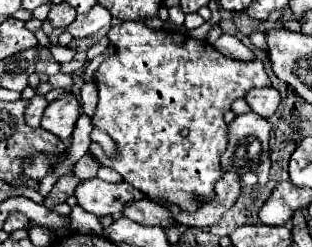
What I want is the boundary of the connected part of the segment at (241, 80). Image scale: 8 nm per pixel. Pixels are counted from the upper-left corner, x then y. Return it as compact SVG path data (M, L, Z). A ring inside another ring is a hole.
M127 21L111 27L107 33L115 53L105 57L95 73L99 89L99 105L93 115L93 127L103 129L119 147L115 159L105 157L101 145L91 145L91 155L105 167L115 169L125 183L139 189L145 197L165 205L177 205L181 211L195 211L215 197L215 183L223 177L221 155L229 143L229 125L223 115L233 101L245 97L255 87L271 85L267 71L259 59L245 63L221 55L213 45L201 39L185 37L179 31L151 29L143 21ZM187 129L187 137L181 131Z

